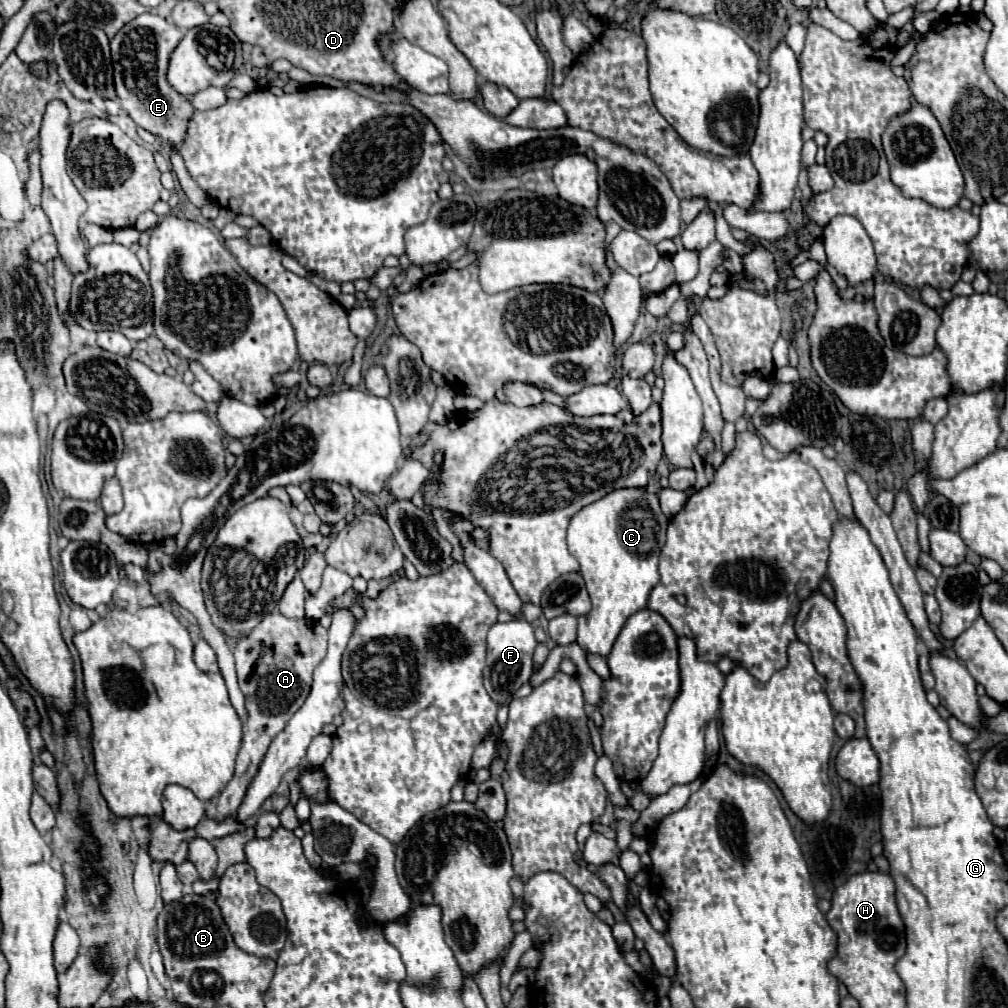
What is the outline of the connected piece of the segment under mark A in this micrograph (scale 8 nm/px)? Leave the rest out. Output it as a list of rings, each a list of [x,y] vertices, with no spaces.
[[[272,612],[266,614],[262,622],[248,636],[242,636],[236,642],[234,646],[236,672],[238,672],[240,690],[246,696],[248,720],[242,746],[236,758],[234,778],[216,798],[214,818],[220,820],[224,816],[234,816],[238,812],[270,742],[308,698],[312,686],[312,672],[318,666],[318,662],[326,656],[326,640],[328,640],[326,628],[320,626],[318,622],[308,618],[294,620],[282,616],[280,612]]]

